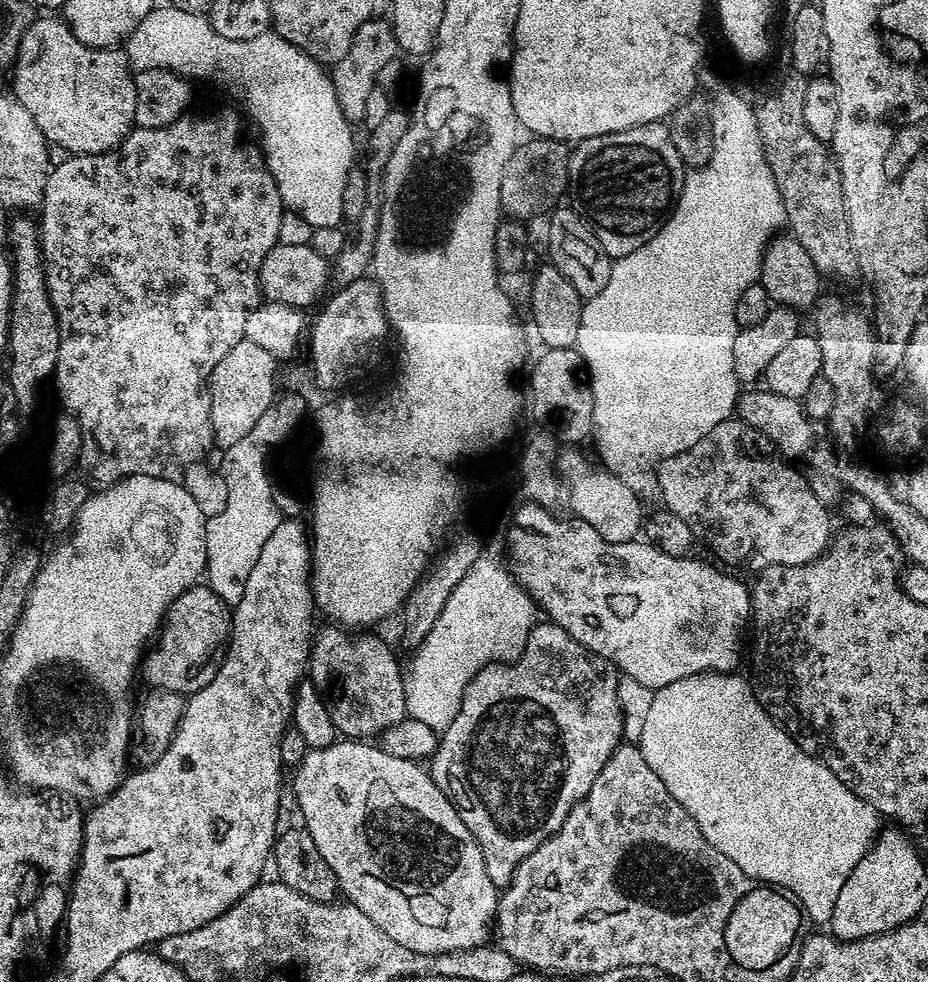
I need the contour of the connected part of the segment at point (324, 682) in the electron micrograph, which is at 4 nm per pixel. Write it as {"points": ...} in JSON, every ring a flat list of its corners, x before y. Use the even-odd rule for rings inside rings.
{"points":[[340,626,328,627,332,628,324,628,321,632,319,629,314,636,310,657,311,683,329,693,336,692,336,697,330,700,336,724,356,724,358,720,358,726,342,726,341,737,361,742,379,737,381,732,393,728,408,716,402,664,400,668,386,641,368,636,372,634,353,634]]}

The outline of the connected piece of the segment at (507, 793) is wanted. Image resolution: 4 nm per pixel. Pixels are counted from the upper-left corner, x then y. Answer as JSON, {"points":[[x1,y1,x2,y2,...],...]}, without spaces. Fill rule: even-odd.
{"points":[[537,623,528,633,528,641,519,656,511,662,489,664,473,678,464,692,464,701,460,704,454,722,450,722,448,727,443,729,436,753,430,757,432,781,439,786,442,794,446,794,446,798,456,807,456,812,462,818,462,822,466,822,466,826,474,834,484,855,486,874,490,874,498,890,507,888,512,882,512,875,516,873,517,866,527,856,534,854,534,850,538,850,542,842,550,839,562,826,562,822,566,822,570,810,588,793,590,786,594,786,602,766,606,766,614,750,620,747,624,735,624,714,621,712,618,690,621,677,618,675,616,665,594,654,594,650,582,646,569,632,562,630,557,624,543,623]]}

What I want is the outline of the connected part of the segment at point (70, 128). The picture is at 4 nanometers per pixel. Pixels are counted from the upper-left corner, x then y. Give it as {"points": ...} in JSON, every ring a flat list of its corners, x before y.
{"points":[[44,14,41,18,33,19,32,25,24,31,20,39,20,45,16,50,16,59,12,61,10,76,12,80,11,91,17,100,22,102,22,106,26,106,26,110,30,110,30,118,34,118,34,122,38,122,38,130,42,130,44,139,49,145,65,148,65,153,75,154,77,156,93,156,94,154,102,154,103,152,112,152,120,143,128,137,136,123,136,115,134,114,134,106,136,105,136,77,133,69,128,63,127,55,119,47,110,48,91,48,82,42,78,42,78,38,72,36,72,31,68,29,63,19,56,18,51,20,51,15]]}

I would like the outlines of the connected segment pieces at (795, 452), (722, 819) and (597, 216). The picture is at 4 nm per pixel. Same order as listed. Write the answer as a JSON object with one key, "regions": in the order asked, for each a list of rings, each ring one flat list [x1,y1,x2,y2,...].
{"regions":[[[756,390,741,391,740,399,736,403,739,419,745,420,754,430,766,434,766,438,770,438,770,442,776,445,777,452,789,461,799,462,808,468,826,470,834,476,838,474,840,466,831,458,834,451,832,432,825,421,810,418,804,413,804,405,799,400,780,397,769,390,752,391]],[[699,672,693,676,678,678,678,682,670,682,670,686,655,689,651,709,643,724,642,736,638,743,640,753,644,755,646,762,650,762,650,770,654,770,654,774,658,774,662,782,666,782,666,790,670,790,676,801,698,822,698,828,702,830,710,846,726,854,730,862,738,862,738,866,742,866,742,870,746,870,746,874,750,874,753,881,771,884,783,888,785,892,791,892,804,907,807,919,811,923,813,920,816,924,827,925,834,914,834,902,838,902,838,893,842,890,842,886,846,886,846,878,850,878,854,866,858,866,860,859,867,854,877,839,876,831,880,828,882,817,874,810,874,806,859,800,821,760,803,752,792,741,792,735,785,728,781,728,772,719,772,715,760,705,753,685,749,681,747,684,742,677,736,675,740,674]],[[660,122,634,126,621,132,591,136,579,141,571,149,568,158,570,196,572,192,573,198,576,199,575,207,586,214,588,223,596,232,598,242,602,242,606,254,613,258,630,254,638,246,654,238,654,234,658,234,661,217,648,215,651,212,667,213,673,207,685,175,686,165,681,162,678,150,674,150,674,142,667,127]]]}

